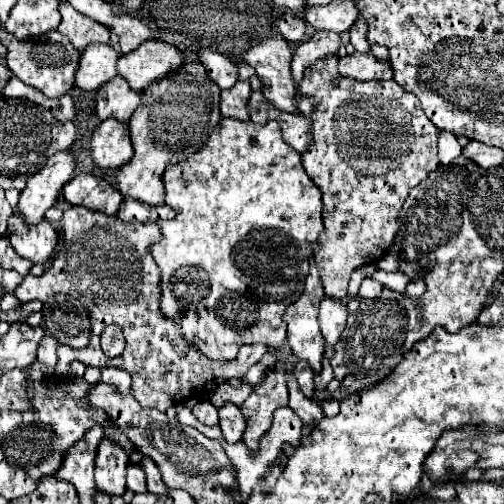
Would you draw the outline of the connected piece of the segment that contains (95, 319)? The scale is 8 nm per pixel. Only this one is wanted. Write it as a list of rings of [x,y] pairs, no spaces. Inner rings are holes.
[[[68,207],[62,215],[60,229],[62,229],[62,247],[56,253],[52,265],[46,269],[46,273],[42,277],[26,275],[20,287],[14,291],[14,295],[20,302],[25,303],[34,299],[46,301],[46,297],[54,297],[58,293],[64,293],[64,295],[72,295],[82,305],[86,305],[86,309],[90,313],[90,325],[92,325],[90,345],[86,345],[86,349],[82,349],[84,355],[78,355],[76,349],[64,347],[64,357],[60,359],[62,363],[68,363],[72,359],[80,359],[84,365],[90,365],[90,367],[126,369],[132,375],[134,399],[138,399],[138,403],[142,407],[154,407],[158,411],[166,411],[172,405],[184,403],[190,397],[198,397],[198,395],[206,393],[208,389],[214,391],[220,383],[224,383],[230,377],[242,379],[246,375],[248,367],[254,365],[256,361],[260,361],[262,355],[268,351],[266,345],[254,343],[254,345],[240,347],[240,353],[234,363],[216,363],[216,361],[206,359],[192,345],[186,345],[180,329],[172,321],[164,319],[158,311],[160,269],[158,269],[156,261],[150,257],[150,245],[154,245],[162,239],[160,227],[156,223],[124,223],[118,217],[108,217],[104,213],[98,213],[98,211],[92,211],[86,207]],[[110,323],[118,325],[126,337],[126,349],[124,349],[122,357],[114,357],[114,359],[106,359],[100,349],[100,343],[98,343],[102,329]]]

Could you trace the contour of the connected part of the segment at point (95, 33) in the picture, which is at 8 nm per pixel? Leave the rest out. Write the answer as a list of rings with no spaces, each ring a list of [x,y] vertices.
[[[68,1],[60,3],[60,15],[62,15],[62,23],[58,25],[58,31],[64,37],[68,37],[70,43],[78,51],[82,51],[90,43],[108,43],[110,41],[108,27],[78,13]]]

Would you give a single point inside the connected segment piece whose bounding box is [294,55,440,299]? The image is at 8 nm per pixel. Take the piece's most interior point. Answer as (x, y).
(372, 142)

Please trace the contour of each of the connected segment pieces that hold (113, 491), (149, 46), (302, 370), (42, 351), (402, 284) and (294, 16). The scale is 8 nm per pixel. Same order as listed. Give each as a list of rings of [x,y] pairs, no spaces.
[[[102,439],[96,453],[96,487],[108,497],[126,493],[126,467],[128,455],[116,443]]]
[[[146,41],[136,51],[120,55],[118,73],[132,89],[146,89],[182,65],[182,53],[164,41]]]
[[[298,361],[298,363],[296,363],[294,377],[296,377],[302,393],[304,393],[306,397],[312,397],[312,395],[314,395],[314,381],[312,381],[314,373],[312,373],[310,365],[306,365],[306,361]]]
[[[46,333],[40,341],[40,347],[38,347],[38,361],[44,363],[46,367],[54,369],[58,363],[58,355],[56,355],[58,347],[60,347],[60,343],[54,337],[50,337],[50,333]]]
[[[376,270],[372,275],[372,279],[376,279],[382,285],[389,285],[392,290],[404,293],[409,279],[403,273],[385,272],[382,270]]]
[[[288,11],[288,13],[280,19],[278,27],[280,27],[282,37],[284,37],[288,43],[298,43],[298,41],[304,39],[306,23],[304,23],[304,19],[302,19],[298,13],[290,13],[290,11]]]

